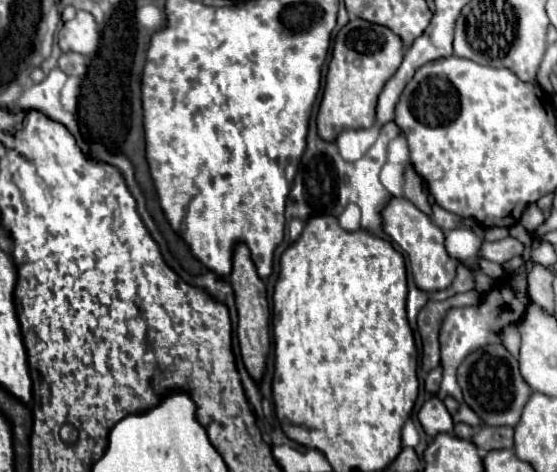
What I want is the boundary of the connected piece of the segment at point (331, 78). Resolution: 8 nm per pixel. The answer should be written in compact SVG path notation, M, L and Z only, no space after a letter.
M362 18L350 20L334 40L326 88L318 112L318 136L326 142L334 142L342 130L370 128L376 122L376 98L386 80L398 70L402 56L404 44L392 30L370 24Z

